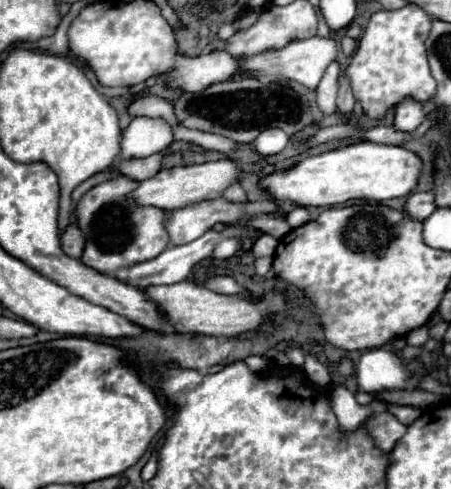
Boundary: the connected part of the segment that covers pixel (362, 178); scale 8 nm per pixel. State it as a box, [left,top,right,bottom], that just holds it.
[261,141,423,207]

